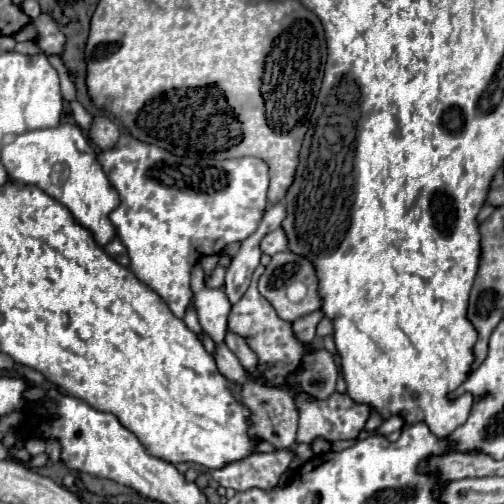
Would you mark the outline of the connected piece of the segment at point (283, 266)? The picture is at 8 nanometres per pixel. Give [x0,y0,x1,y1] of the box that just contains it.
[258,250,322,322]

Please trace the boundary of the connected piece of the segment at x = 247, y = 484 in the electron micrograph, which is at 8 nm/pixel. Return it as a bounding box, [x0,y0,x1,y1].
[212,450,294,490]

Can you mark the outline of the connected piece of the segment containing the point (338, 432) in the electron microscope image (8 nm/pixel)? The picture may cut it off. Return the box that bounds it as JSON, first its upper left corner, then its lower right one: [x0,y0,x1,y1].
[294,394,370,444]

